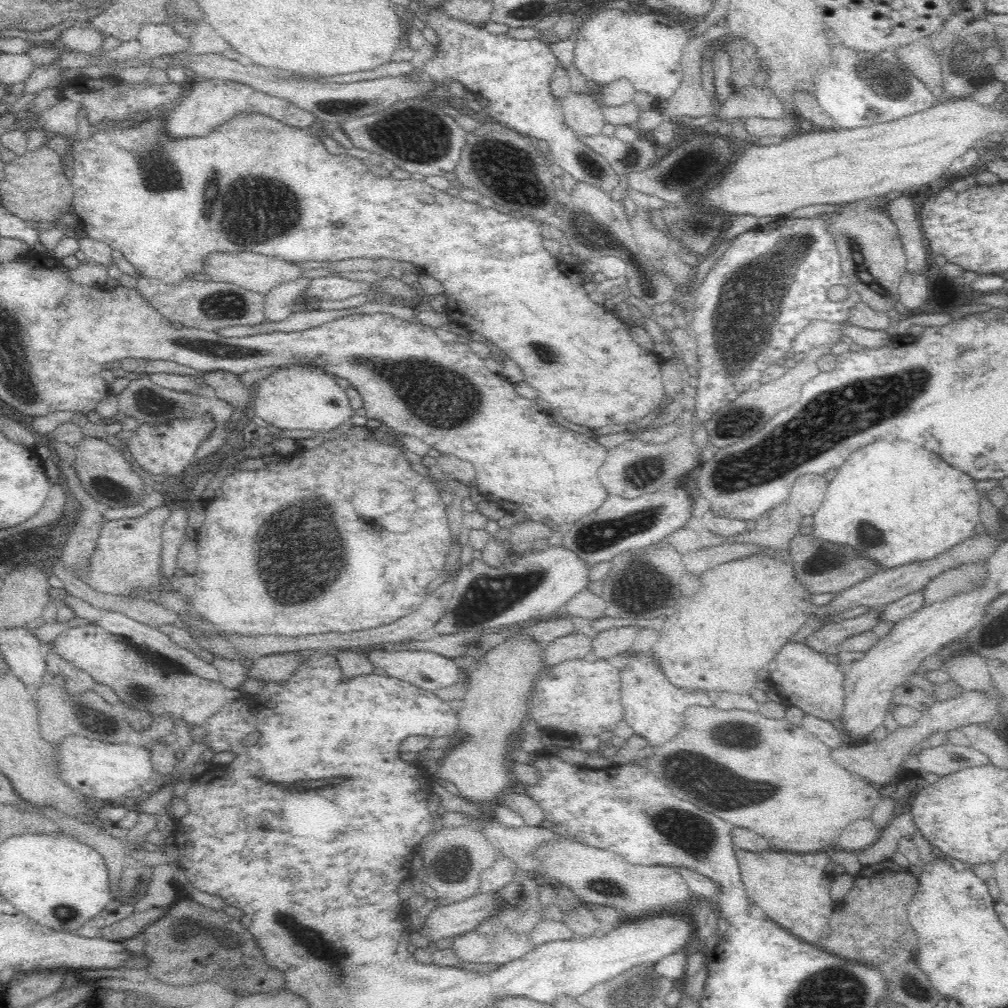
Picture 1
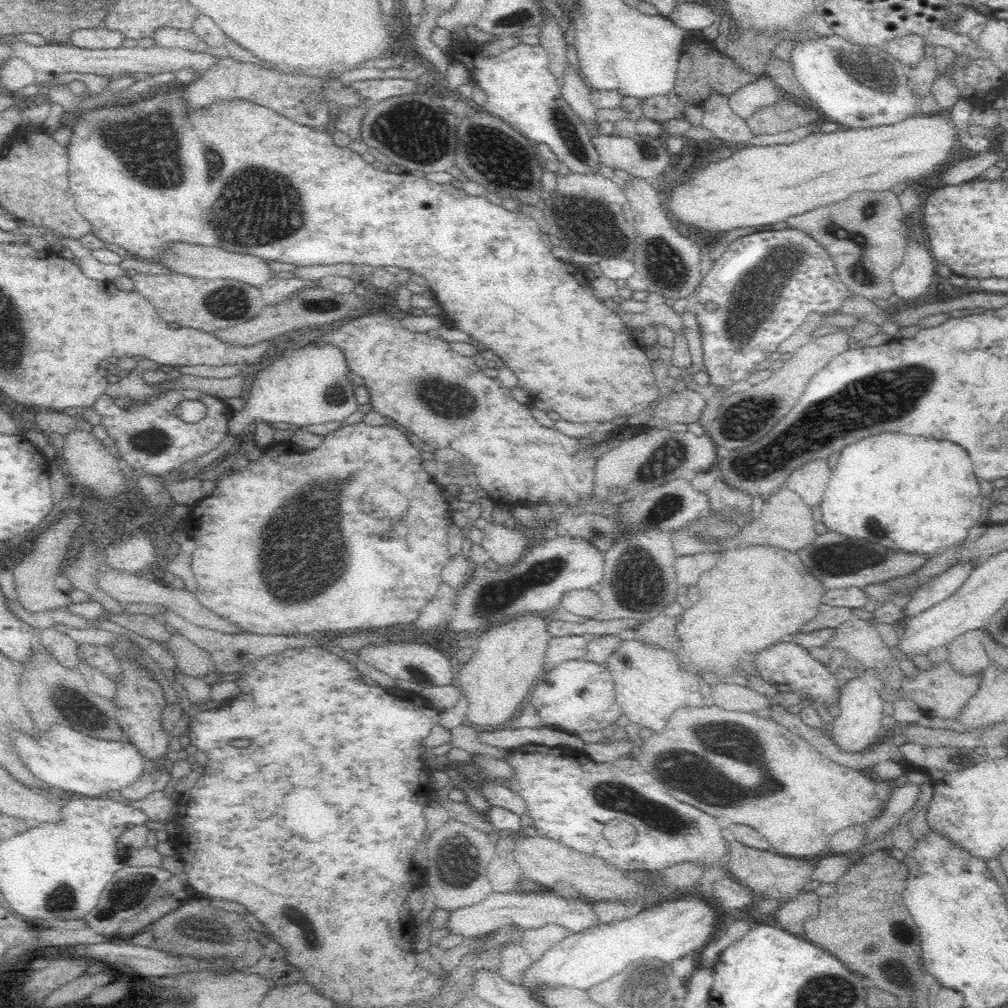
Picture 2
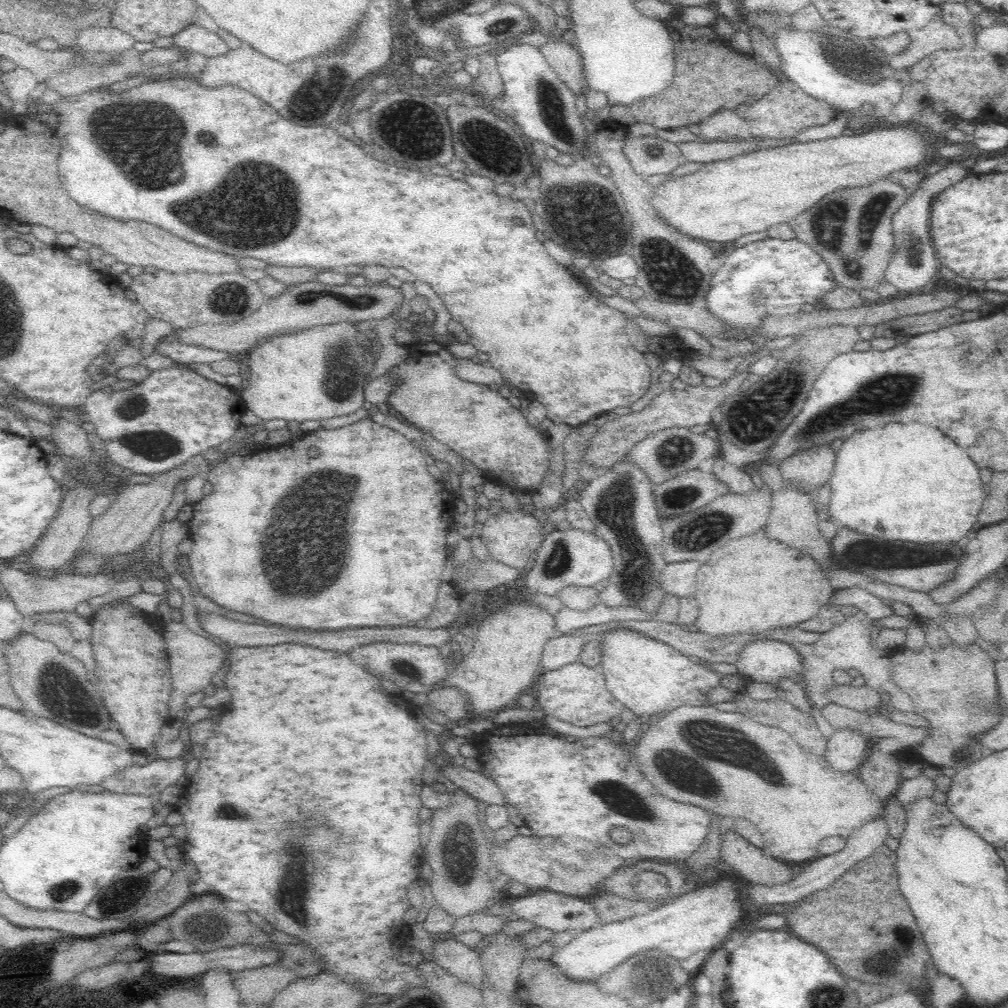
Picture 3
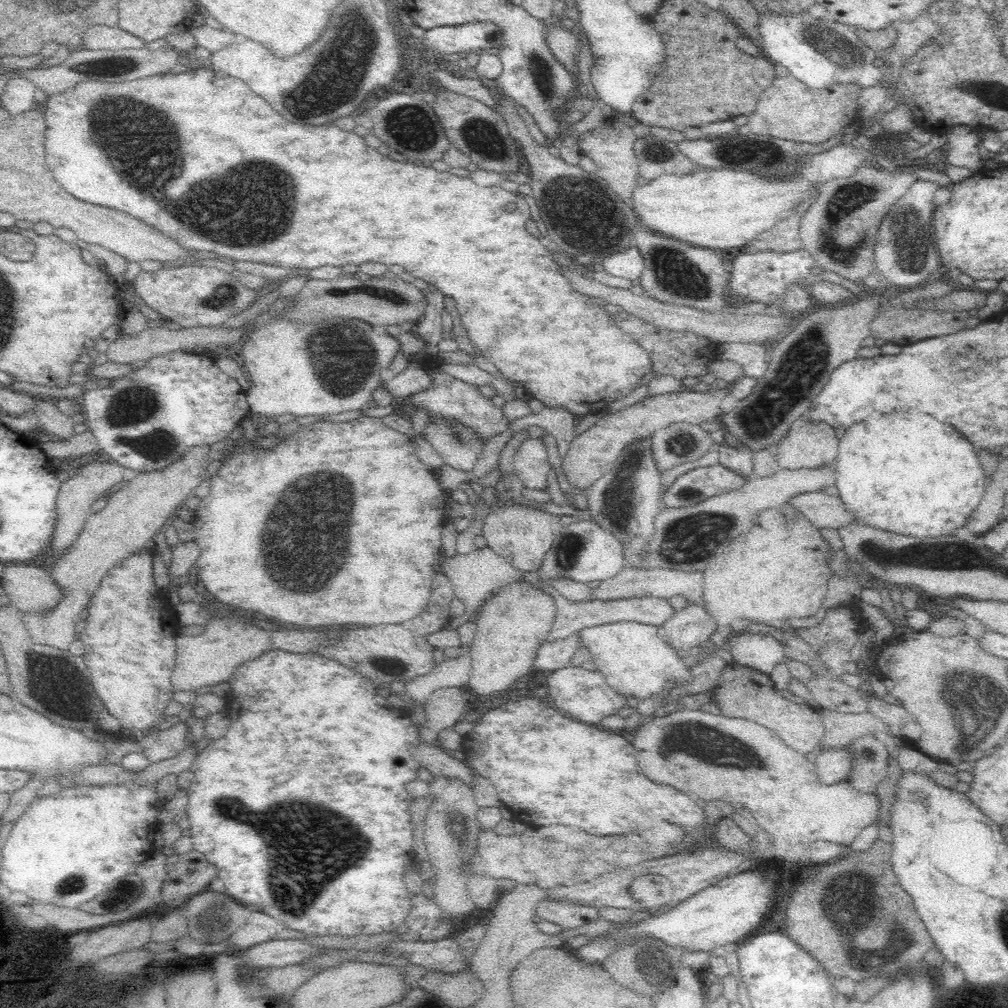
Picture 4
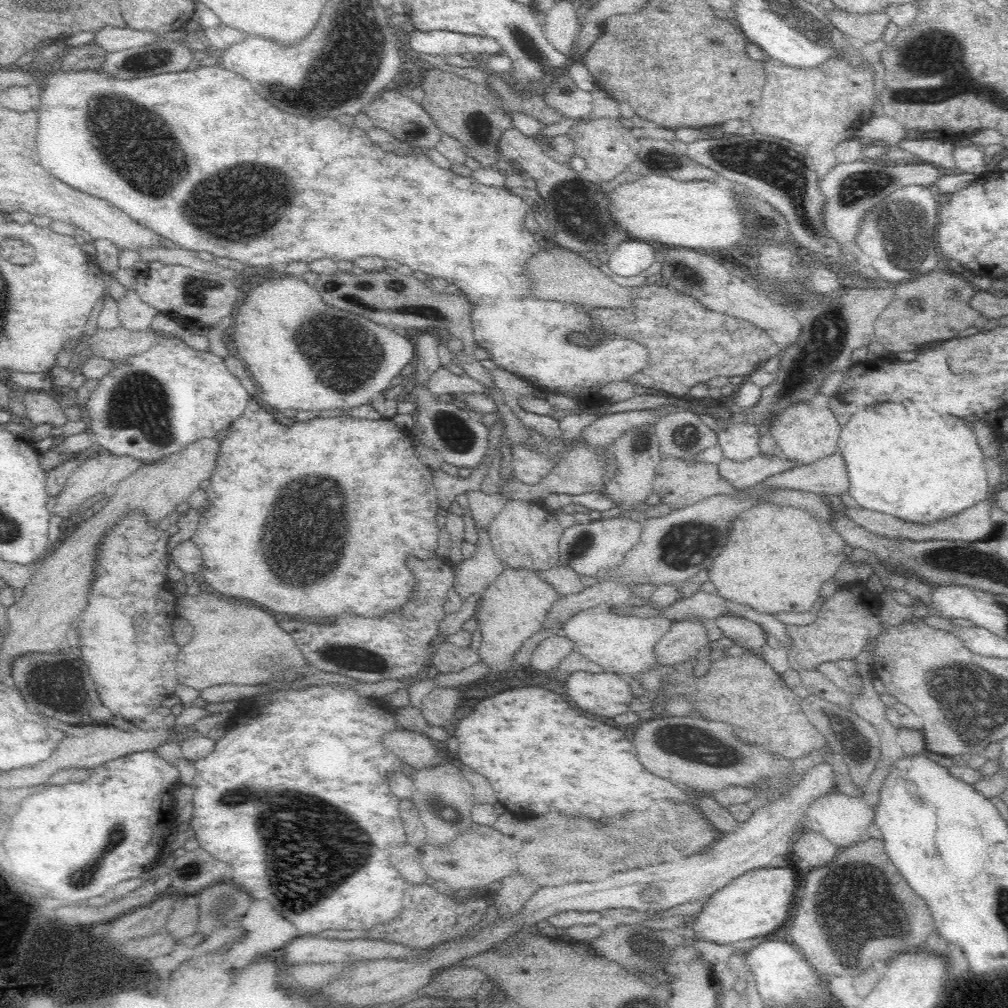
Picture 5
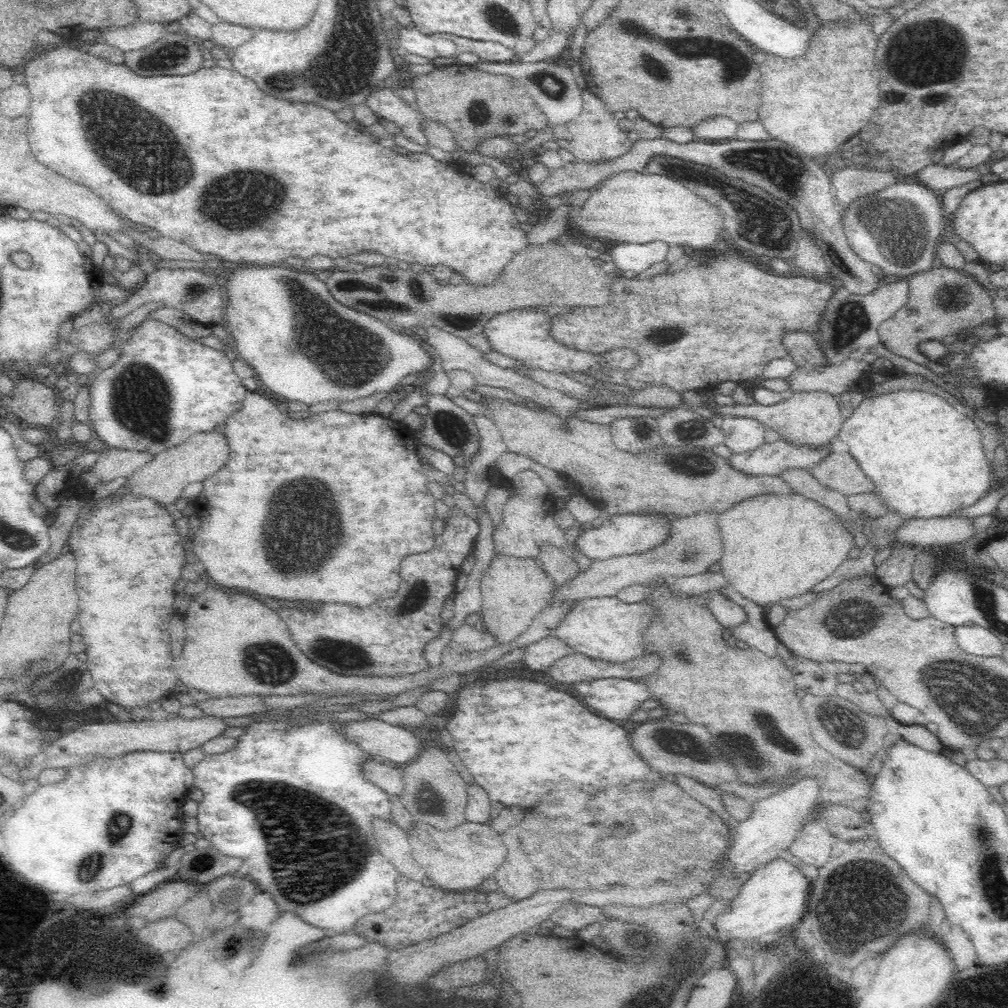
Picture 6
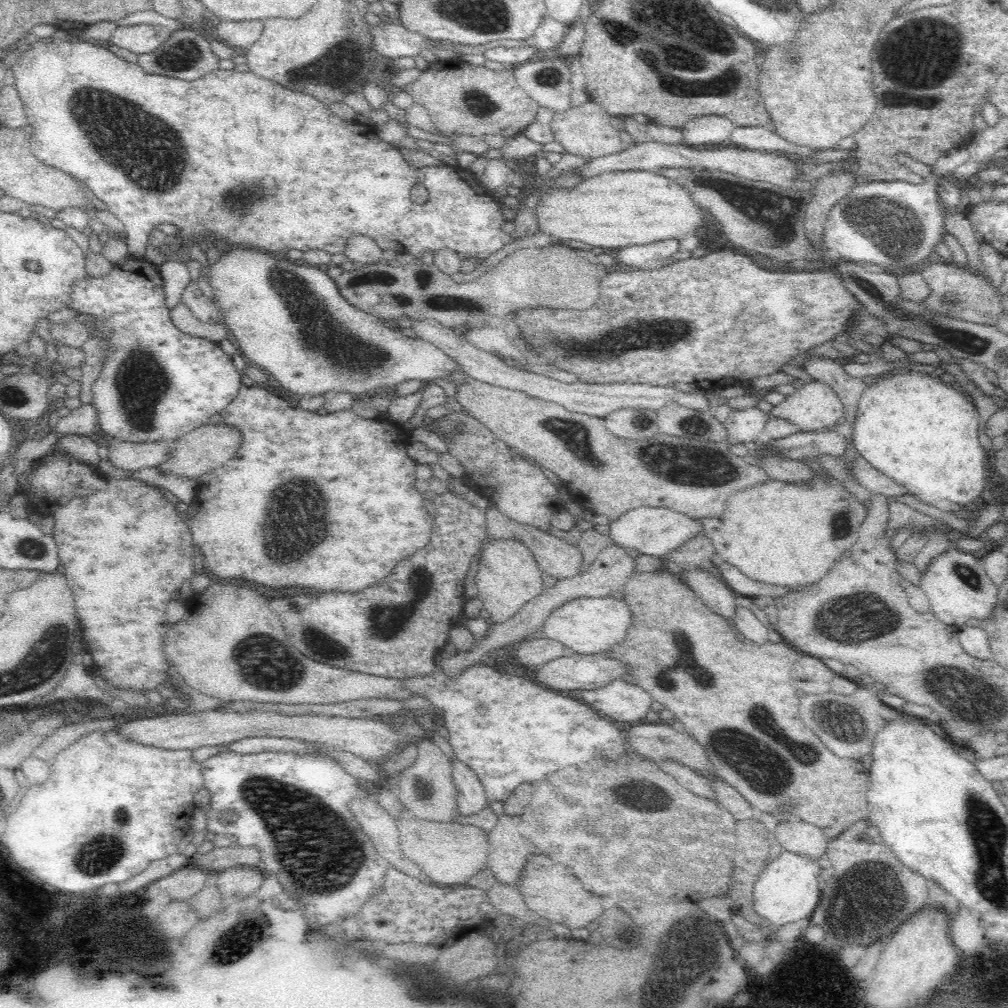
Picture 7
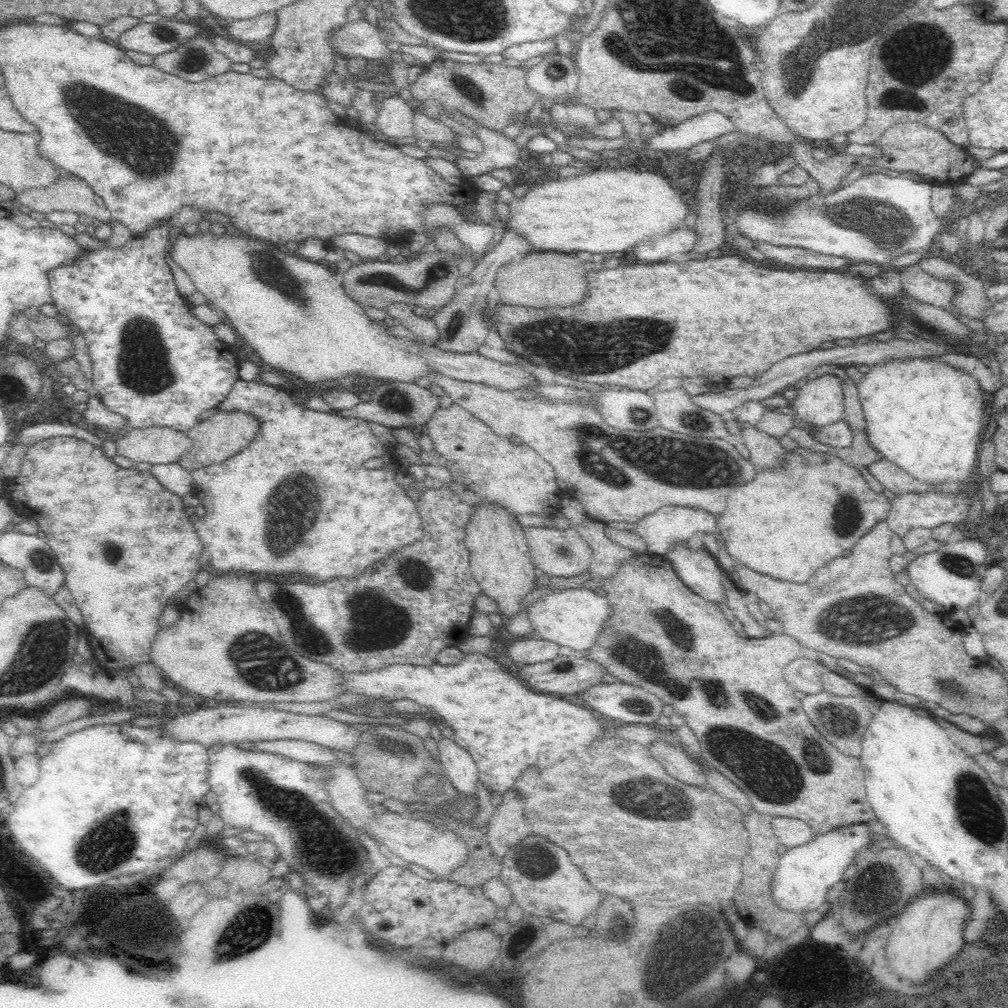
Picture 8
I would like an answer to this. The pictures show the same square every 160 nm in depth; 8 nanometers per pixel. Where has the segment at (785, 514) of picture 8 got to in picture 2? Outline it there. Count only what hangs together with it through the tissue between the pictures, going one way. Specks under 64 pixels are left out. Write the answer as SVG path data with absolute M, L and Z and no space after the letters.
M746 546L726 550L720 562L704 572L696 585L702 598L692 608L681 612L681 619L676 622L674 630L682 646L676 652L676 656L680 658L680 667L692 672L692 675L710 672L718 676L734 672L736 660L742 658L742 652L750 652L750 657L753 657L765 648L798 633L803 624L817 615L821 598L826 591L822 583L806 571L798 555L775 546Z

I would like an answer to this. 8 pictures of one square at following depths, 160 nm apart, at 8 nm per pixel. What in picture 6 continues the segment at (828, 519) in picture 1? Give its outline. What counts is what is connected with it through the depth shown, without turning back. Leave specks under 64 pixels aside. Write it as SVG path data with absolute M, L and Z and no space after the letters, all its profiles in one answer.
M900 390L871 398L861 397L854 413L844 420L837 437L848 446L848 452L860 465L864 476L872 481L872 492L878 496L881 506L886 512L896 512L902 517L952 516L980 500L992 490L995 482L976 424L956 412L946 400L930 392Z

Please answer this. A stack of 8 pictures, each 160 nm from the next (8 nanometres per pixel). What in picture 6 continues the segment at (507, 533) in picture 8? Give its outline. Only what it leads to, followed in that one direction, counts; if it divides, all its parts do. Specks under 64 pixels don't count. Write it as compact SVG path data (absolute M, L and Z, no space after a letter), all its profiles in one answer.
M494 556L491 566L484 572L480 581L482 591L482 608L478 615L483 621L486 630L494 636L494 644L508 644L528 630L535 616L552 602L555 597L556 586L549 576L543 571L535 559L518 559L510 556Z

